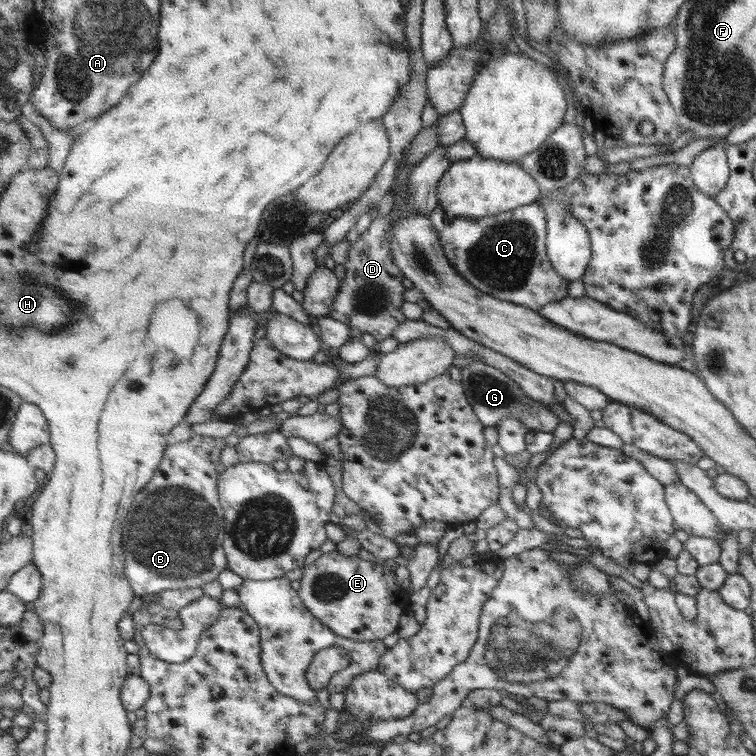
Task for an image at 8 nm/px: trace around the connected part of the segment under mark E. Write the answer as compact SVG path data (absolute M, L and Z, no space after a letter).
M329 552L327 554L316 554L310 563L301 569L303 576L302 584L298 590L301 601L313 616L317 617L325 626L333 629L339 636L349 637L359 641L383 640L385 636L399 631L399 622L408 610L407 606L401 604L399 596L403 596L401 588L391 588L391 584L397 584L395 571L386 565L377 564L363 560L361 556L345 556L341 552Z

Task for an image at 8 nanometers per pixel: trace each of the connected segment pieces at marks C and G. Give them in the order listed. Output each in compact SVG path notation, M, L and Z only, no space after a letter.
M536 202L533 204L526 205L525 207L519 207L515 210L510 211L507 215L501 213L495 216L487 216L485 218L477 219L464 219L457 218L457 216L450 216L447 213L447 210L443 206L435 208L435 210L430 214L433 226L435 226L435 231L439 234L439 240L443 244L445 250L445 256L449 258L449 262L457 269L457 272L461 273L461 276L465 277L465 280L468 280L476 286L480 291L486 292L491 296L497 297L499 300L507 300L513 304L519 304L527 308L532 308L533 310L540 312L541 307L544 307L547 303L552 303L561 299L564 299L568 296L568 281L564 277L557 273L551 265L551 262L548 260L547 255L547 221L545 220L545 212L541 210L541 206Z
M479 361L469 363L463 369L463 380L468 400L477 414L477 418L487 428L494 428L497 431L497 424L507 418L517 418L521 424L525 424L529 431L551 433L559 424L559 417L553 415L551 409L545 407L541 401L533 399L525 393L524 388L511 377L507 376L499 368Z

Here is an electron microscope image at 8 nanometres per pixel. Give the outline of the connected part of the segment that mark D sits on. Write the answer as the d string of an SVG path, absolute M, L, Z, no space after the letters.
M393 208L389 215L372 219L365 234L361 234L360 238L352 244L344 263L346 269L345 279L340 283L339 293L337 293L335 303L331 307L331 313L328 315L338 322L343 322L343 325L349 328L357 328L361 333L371 334L376 342L383 342L387 338L392 338L393 332L396 332L397 328L408 320L408 317L401 310L407 303L407 300L405 300L407 288L403 286L403 278L406 276L395 263L395 257L391 253L391 234L393 234L393 228L395 228L395 220L399 220L399 217L395 216L397 216L397 213Z

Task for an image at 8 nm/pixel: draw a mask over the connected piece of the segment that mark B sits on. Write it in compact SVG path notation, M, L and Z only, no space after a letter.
M194 432L187 441L171 441L153 479L133 501L124 523L122 544L125 550L126 575L138 598L149 594L159 595L165 590L202 588L203 584L218 580L221 572L228 570L228 558L224 550L226 514L219 493L221 472L215 466L221 464L221 452L232 441Z

